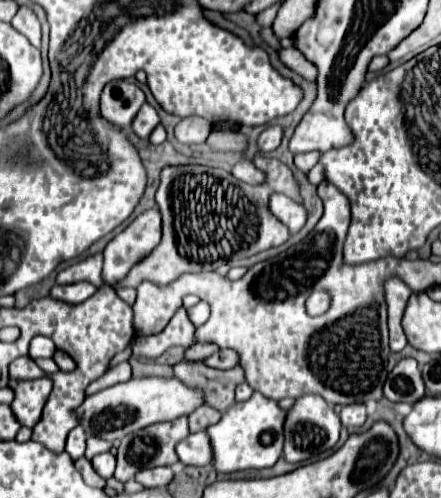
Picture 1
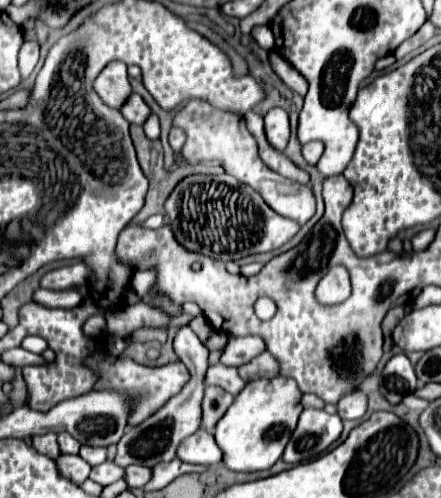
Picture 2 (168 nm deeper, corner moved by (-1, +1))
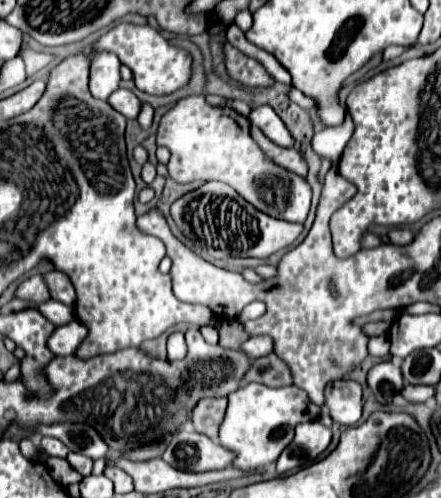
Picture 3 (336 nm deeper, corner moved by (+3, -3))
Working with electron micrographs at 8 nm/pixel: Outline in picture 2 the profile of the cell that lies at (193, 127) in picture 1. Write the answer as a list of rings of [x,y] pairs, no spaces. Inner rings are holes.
[[[172,127],[172,131],[170,131],[170,145],[172,145],[172,149],[174,149],[176,153],[182,149],[184,141],[186,141],[186,137],[184,137],[184,129],[180,129],[180,127]]]

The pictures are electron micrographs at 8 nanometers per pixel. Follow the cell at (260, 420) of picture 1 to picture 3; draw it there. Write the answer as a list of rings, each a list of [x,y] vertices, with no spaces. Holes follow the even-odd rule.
[[[248,383],[228,397],[226,419],[220,427],[220,445],[236,453],[234,467],[258,469],[274,463],[280,453],[290,445],[294,427],[304,421],[316,419],[320,407],[316,407],[308,395],[296,385],[290,387],[266,387],[260,383]]]

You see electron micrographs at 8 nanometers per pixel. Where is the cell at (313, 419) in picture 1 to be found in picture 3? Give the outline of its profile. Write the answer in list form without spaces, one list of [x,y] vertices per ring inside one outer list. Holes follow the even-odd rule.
[[[320,421],[300,423],[296,427],[294,441],[282,451],[280,459],[276,461],[278,473],[286,473],[310,465],[330,445],[330,439],[332,439],[332,431],[324,427]]]

